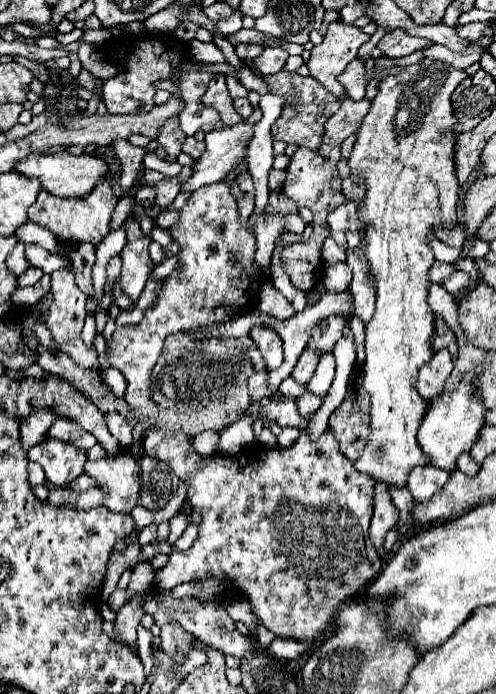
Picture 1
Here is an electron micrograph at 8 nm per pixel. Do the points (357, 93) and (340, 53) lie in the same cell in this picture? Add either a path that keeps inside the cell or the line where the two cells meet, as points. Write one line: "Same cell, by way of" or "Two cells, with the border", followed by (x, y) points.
Two cells, with the border (347, 96), (345, 87), (339, 82), (339, 76), (346, 70), (346, 67), (358, 56)

